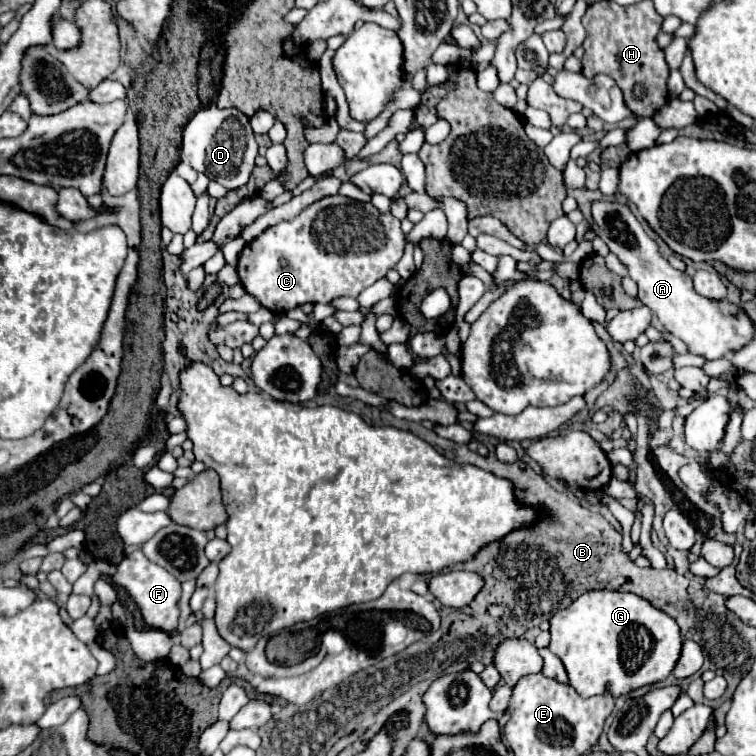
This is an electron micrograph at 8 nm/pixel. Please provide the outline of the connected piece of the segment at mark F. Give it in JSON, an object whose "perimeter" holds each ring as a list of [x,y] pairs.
{"perimeter":[[[133,551],[133,553],[125,555],[125,559],[117,565],[117,573],[113,575],[113,581],[127,589],[127,593],[133,597],[133,601],[141,609],[143,619],[145,619],[147,625],[151,625],[155,629],[163,629],[167,633],[177,629],[179,599],[181,599],[181,581],[177,577],[169,575],[169,571],[165,571],[157,563],[149,561],[143,555],[143,551]]]}

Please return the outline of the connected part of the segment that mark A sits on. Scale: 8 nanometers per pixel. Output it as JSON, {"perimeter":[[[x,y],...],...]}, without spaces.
{"perimeter":[[[593,201],[591,213],[595,221],[593,229],[597,231],[597,235],[619,257],[619,261],[623,261],[629,277],[637,281],[641,303],[657,315],[657,319],[671,335],[683,339],[691,353],[703,355],[705,359],[719,359],[731,349],[737,351],[753,339],[755,327],[745,311],[739,305],[729,303],[727,299],[711,301],[697,295],[697,291],[693,289],[693,279],[685,271],[677,271],[669,265],[669,261],[661,255],[659,245],[645,233],[643,225],[625,203]]]}

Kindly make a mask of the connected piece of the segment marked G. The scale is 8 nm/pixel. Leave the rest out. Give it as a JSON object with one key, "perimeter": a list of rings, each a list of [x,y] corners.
{"perimeter":[[[587,591],[551,617],[549,649],[563,661],[571,687],[581,697],[611,693],[615,699],[645,685],[665,681],[681,657],[683,635],[677,621],[647,599],[621,591]]]}

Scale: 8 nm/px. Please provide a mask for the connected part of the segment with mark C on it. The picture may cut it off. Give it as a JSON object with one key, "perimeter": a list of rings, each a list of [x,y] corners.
{"perimeter":[[[331,195],[303,209],[295,219],[281,221],[245,245],[239,255],[239,281],[271,313],[285,313],[305,303],[331,303],[337,297],[359,297],[363,289],[385,277],[403,257],[405,235],[401,221],[381,213],[373,203],[361,203],[343,195]]]}

